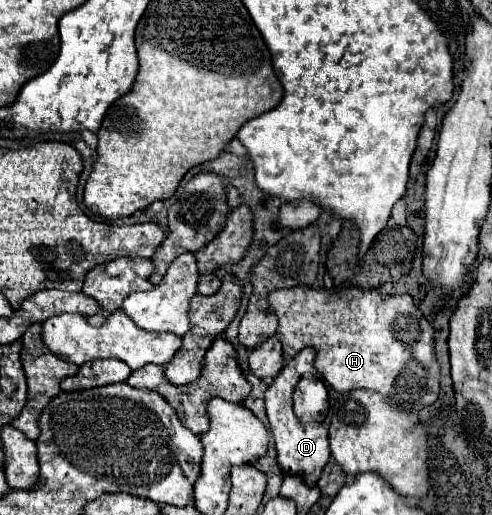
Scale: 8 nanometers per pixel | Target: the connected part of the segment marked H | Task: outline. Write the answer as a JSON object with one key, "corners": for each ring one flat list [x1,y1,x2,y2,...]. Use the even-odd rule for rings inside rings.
{"corners":[[295,286,295,288,273,290,269,294,269,306,279,320,277,336,281,338,283,344,283,356,289,360,307,346,315,348,317,350,315,368,325,380,325,384,331,386,333,390,337,392,373,390,405,412,419,410,437,400,439,364,435,360,435,350,433,350,433,328,417,310,409,294,383,298,379,290,363,292,359,288,343,286,341,290,333,290,331,294,329,290]]}

